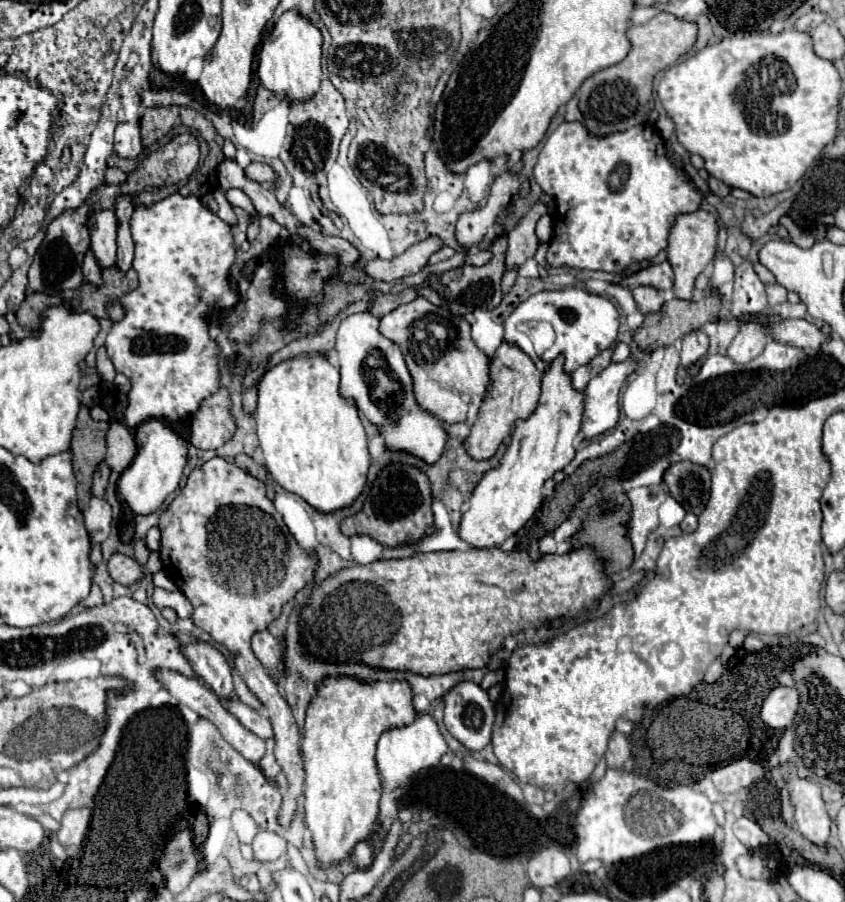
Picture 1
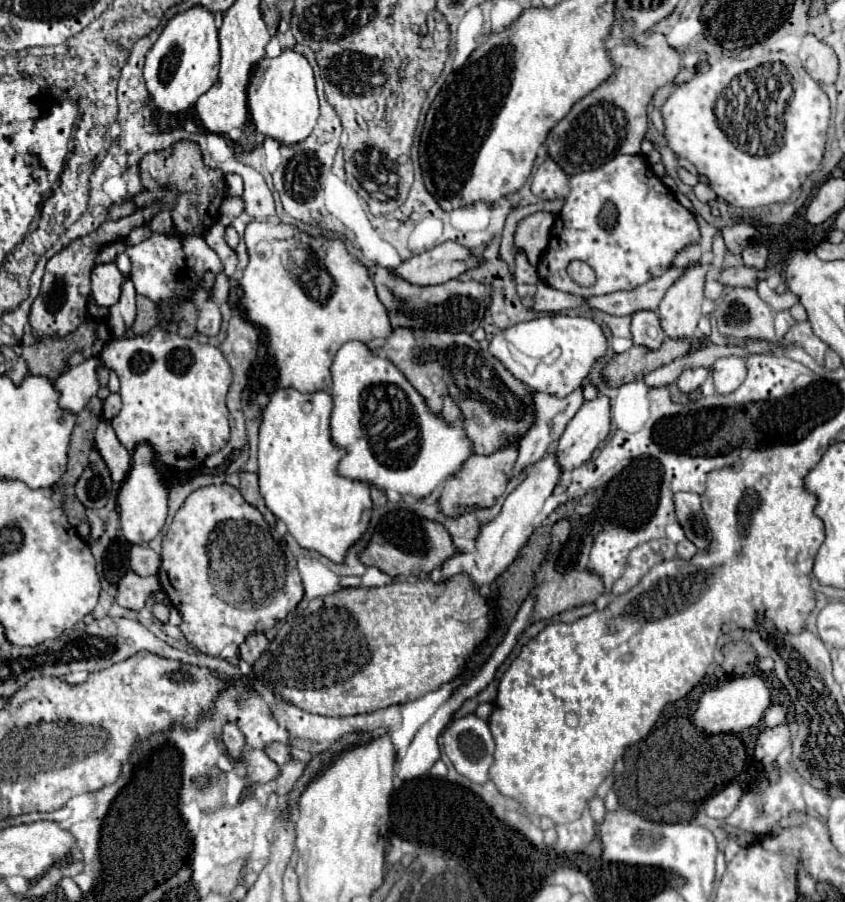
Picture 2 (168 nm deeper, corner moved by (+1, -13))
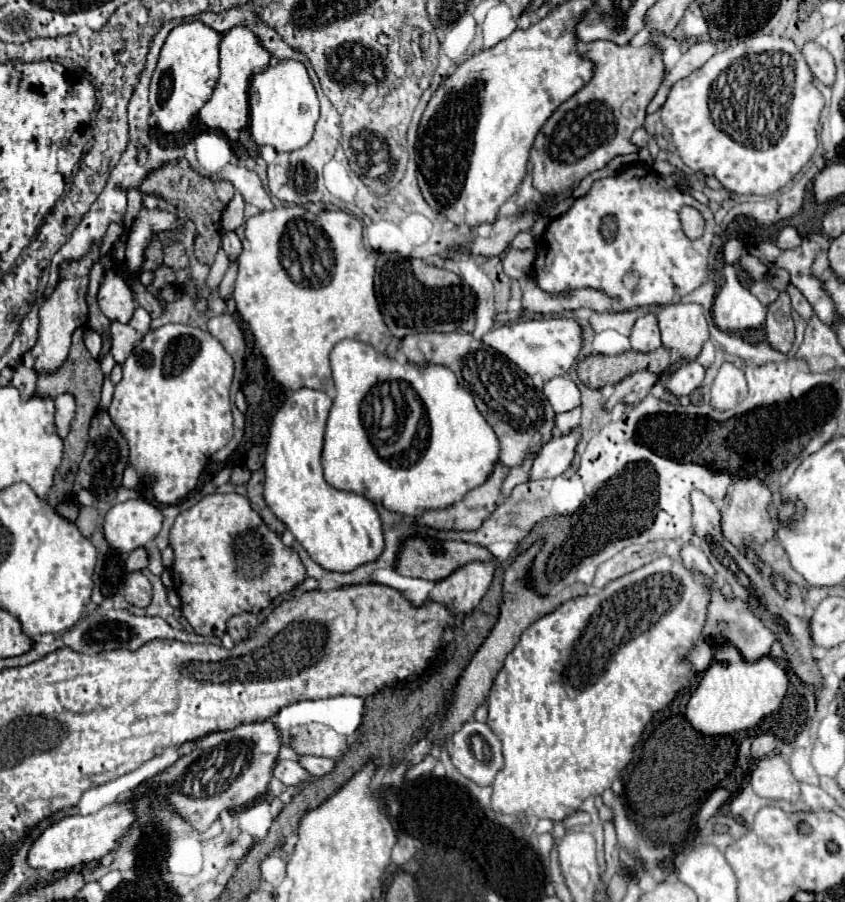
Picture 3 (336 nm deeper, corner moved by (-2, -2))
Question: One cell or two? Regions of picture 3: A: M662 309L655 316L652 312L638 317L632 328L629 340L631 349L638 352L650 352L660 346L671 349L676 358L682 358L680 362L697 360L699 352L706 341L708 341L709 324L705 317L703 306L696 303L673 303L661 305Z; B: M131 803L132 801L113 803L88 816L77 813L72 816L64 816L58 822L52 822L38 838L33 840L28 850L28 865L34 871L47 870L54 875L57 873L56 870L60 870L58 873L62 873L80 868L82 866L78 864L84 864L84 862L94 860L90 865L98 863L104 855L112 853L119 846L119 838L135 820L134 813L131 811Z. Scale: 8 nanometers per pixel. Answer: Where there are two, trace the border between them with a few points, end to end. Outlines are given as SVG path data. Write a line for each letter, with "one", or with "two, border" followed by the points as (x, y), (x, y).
A: two, border (657, 316), (659, 331), (662, 345)
B: one

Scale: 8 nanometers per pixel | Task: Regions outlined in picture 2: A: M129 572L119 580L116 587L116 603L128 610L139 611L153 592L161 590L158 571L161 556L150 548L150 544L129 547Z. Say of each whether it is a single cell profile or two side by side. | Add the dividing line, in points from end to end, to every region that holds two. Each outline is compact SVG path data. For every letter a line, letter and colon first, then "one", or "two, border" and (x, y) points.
A: two, border (129, 570), (133, 570), (140, 576), (157, 576)

